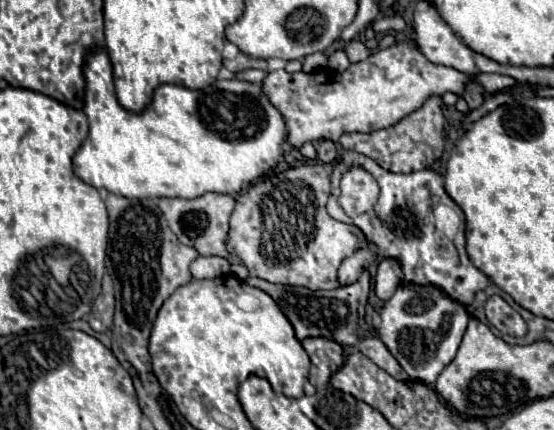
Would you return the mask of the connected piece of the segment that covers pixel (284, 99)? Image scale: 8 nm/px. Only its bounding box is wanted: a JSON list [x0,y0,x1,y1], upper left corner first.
[263,39,519,147]

